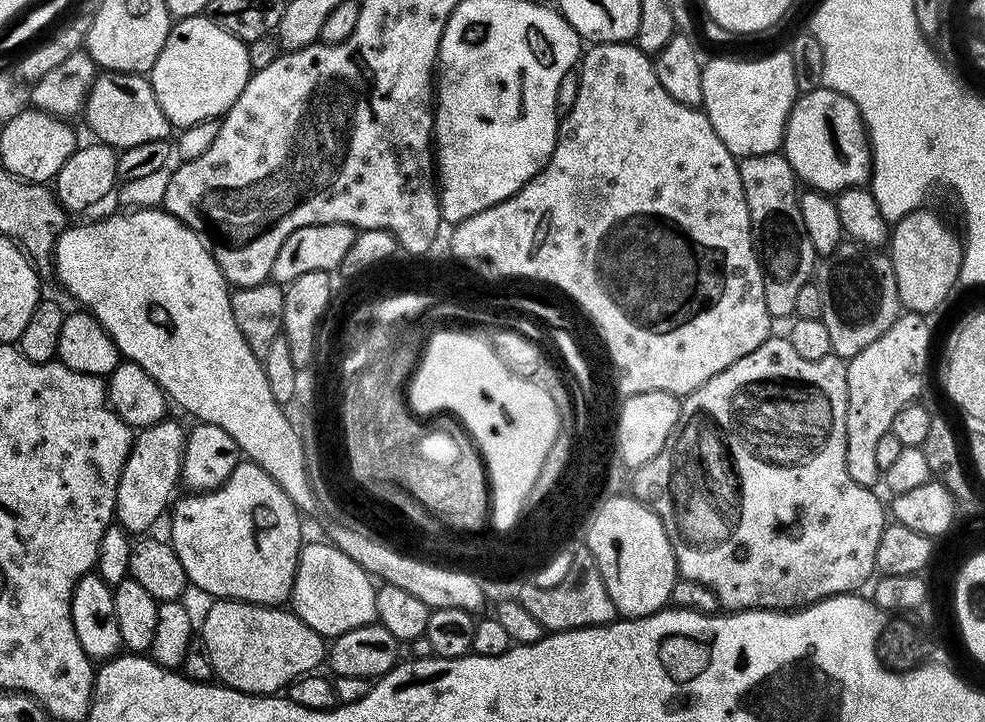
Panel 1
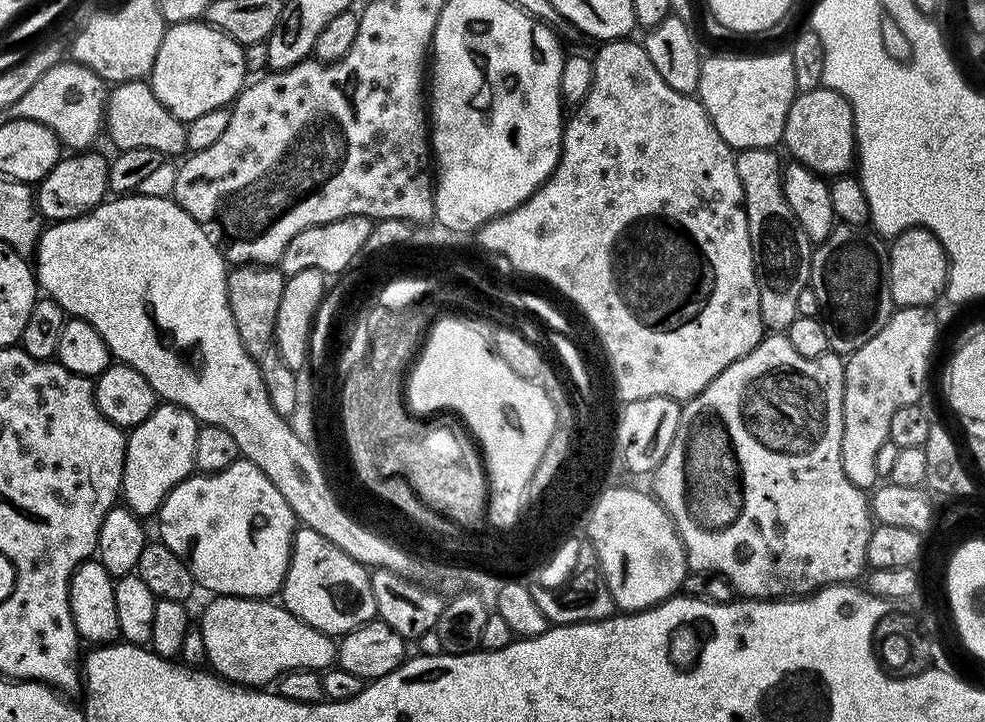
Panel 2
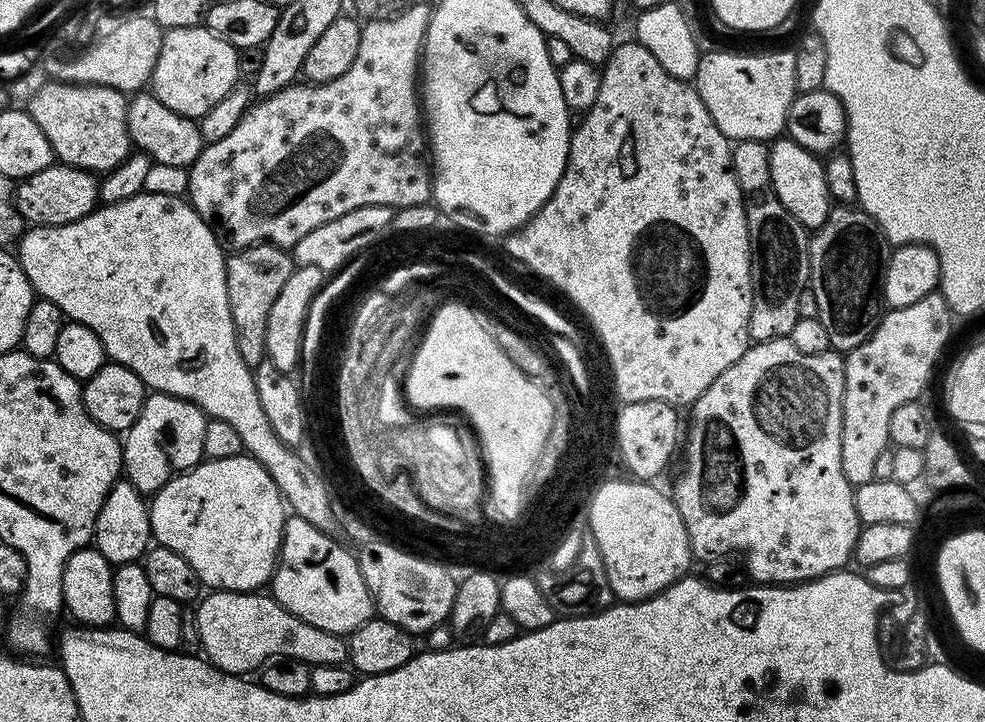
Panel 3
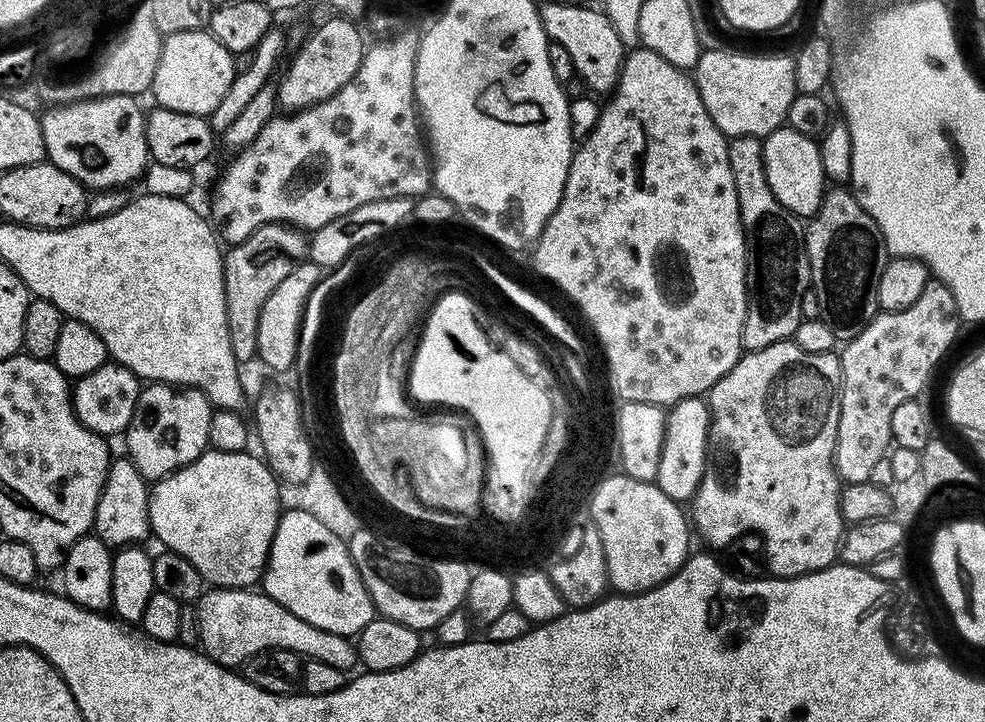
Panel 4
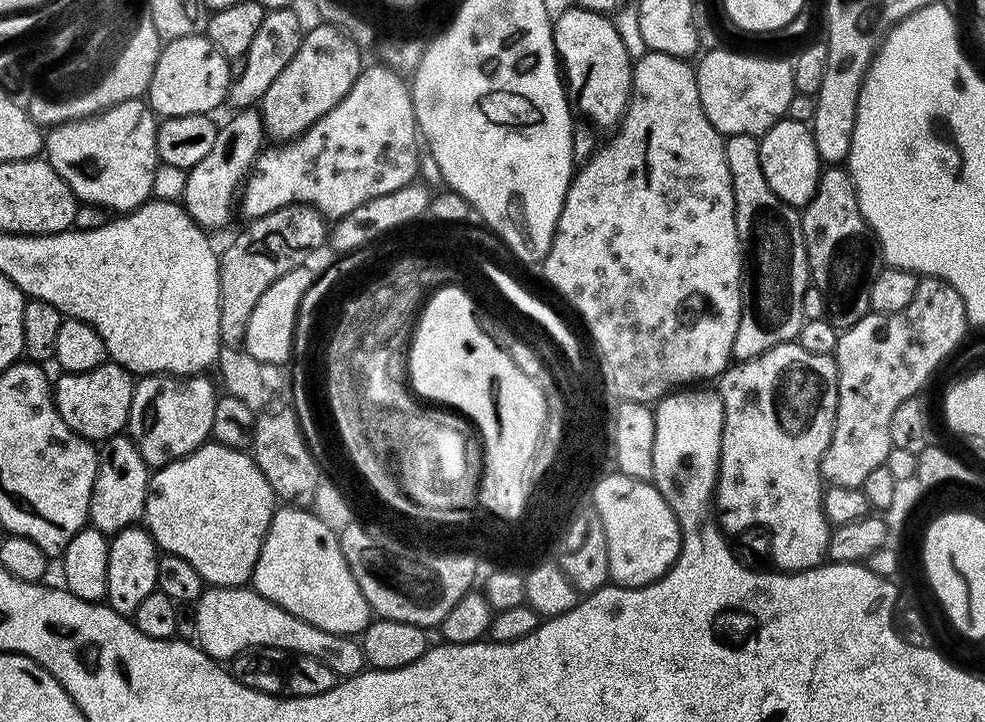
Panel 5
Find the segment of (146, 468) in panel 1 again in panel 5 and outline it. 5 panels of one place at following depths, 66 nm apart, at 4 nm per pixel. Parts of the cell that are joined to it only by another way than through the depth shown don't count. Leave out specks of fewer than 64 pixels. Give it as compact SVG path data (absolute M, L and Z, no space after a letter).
M144 374L135 381L126 432L138 446L149 469L155 470L163 464L181 460L211 437L218 391L208 378L204 374Z

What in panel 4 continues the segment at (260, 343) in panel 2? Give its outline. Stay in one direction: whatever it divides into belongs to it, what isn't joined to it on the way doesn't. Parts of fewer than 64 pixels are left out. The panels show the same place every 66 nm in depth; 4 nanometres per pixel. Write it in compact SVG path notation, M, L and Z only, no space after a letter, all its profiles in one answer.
M267 224L223 253L226 326L230 330L230 350L234 350L237 365L257 357L262 308L270 294L289 277L294 265L305 259L308 241L309 237L291 224Z

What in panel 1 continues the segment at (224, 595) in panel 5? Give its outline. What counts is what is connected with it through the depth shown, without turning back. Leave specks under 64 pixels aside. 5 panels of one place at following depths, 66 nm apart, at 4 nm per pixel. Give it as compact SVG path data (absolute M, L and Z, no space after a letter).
M217 599L212 602L208 608L208 613L204 616L204 625L199 625L198 636L204 639L204 648L208 651L208 660L212 663L212 668L216 671L215 679L221 684L227 684L228 687L238 690L239 692L248 692L252 696L271 696L280 694L287 689L289 684L299 680L300 677L306 676L317 671L319 664L323 665L326 660L326 640L320 636L310 626L306 626L306 622L302 622L302 618L298 618L295 612L284 606L269 606L266 604L247 604L244 600L222 600Z

